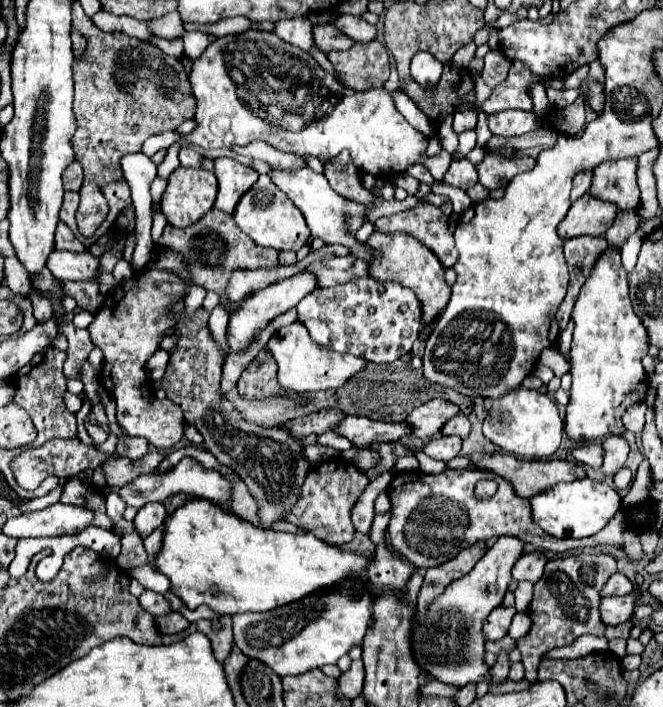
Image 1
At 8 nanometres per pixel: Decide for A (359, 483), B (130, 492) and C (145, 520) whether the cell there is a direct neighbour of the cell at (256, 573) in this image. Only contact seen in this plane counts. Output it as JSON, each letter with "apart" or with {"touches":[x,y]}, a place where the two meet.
{"A":{"touches":[324,541]},"B":{"touches":[203,497]},"C":{"touches":[164,519]}}

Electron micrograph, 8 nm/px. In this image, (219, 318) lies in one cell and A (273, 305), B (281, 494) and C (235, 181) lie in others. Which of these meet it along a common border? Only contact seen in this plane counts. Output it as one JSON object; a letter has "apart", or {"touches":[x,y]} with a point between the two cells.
{"A":{"touches":[226,336]},"B":{"touches":[212,338]},"C":"apart"}

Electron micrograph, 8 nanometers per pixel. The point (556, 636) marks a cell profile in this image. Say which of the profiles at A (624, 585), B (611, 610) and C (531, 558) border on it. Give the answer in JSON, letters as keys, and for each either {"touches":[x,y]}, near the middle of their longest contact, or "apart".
{"A":{"touches":[607,580]},"B":{"touches":[601,617]},"C":{"touches":[543,572]}}

